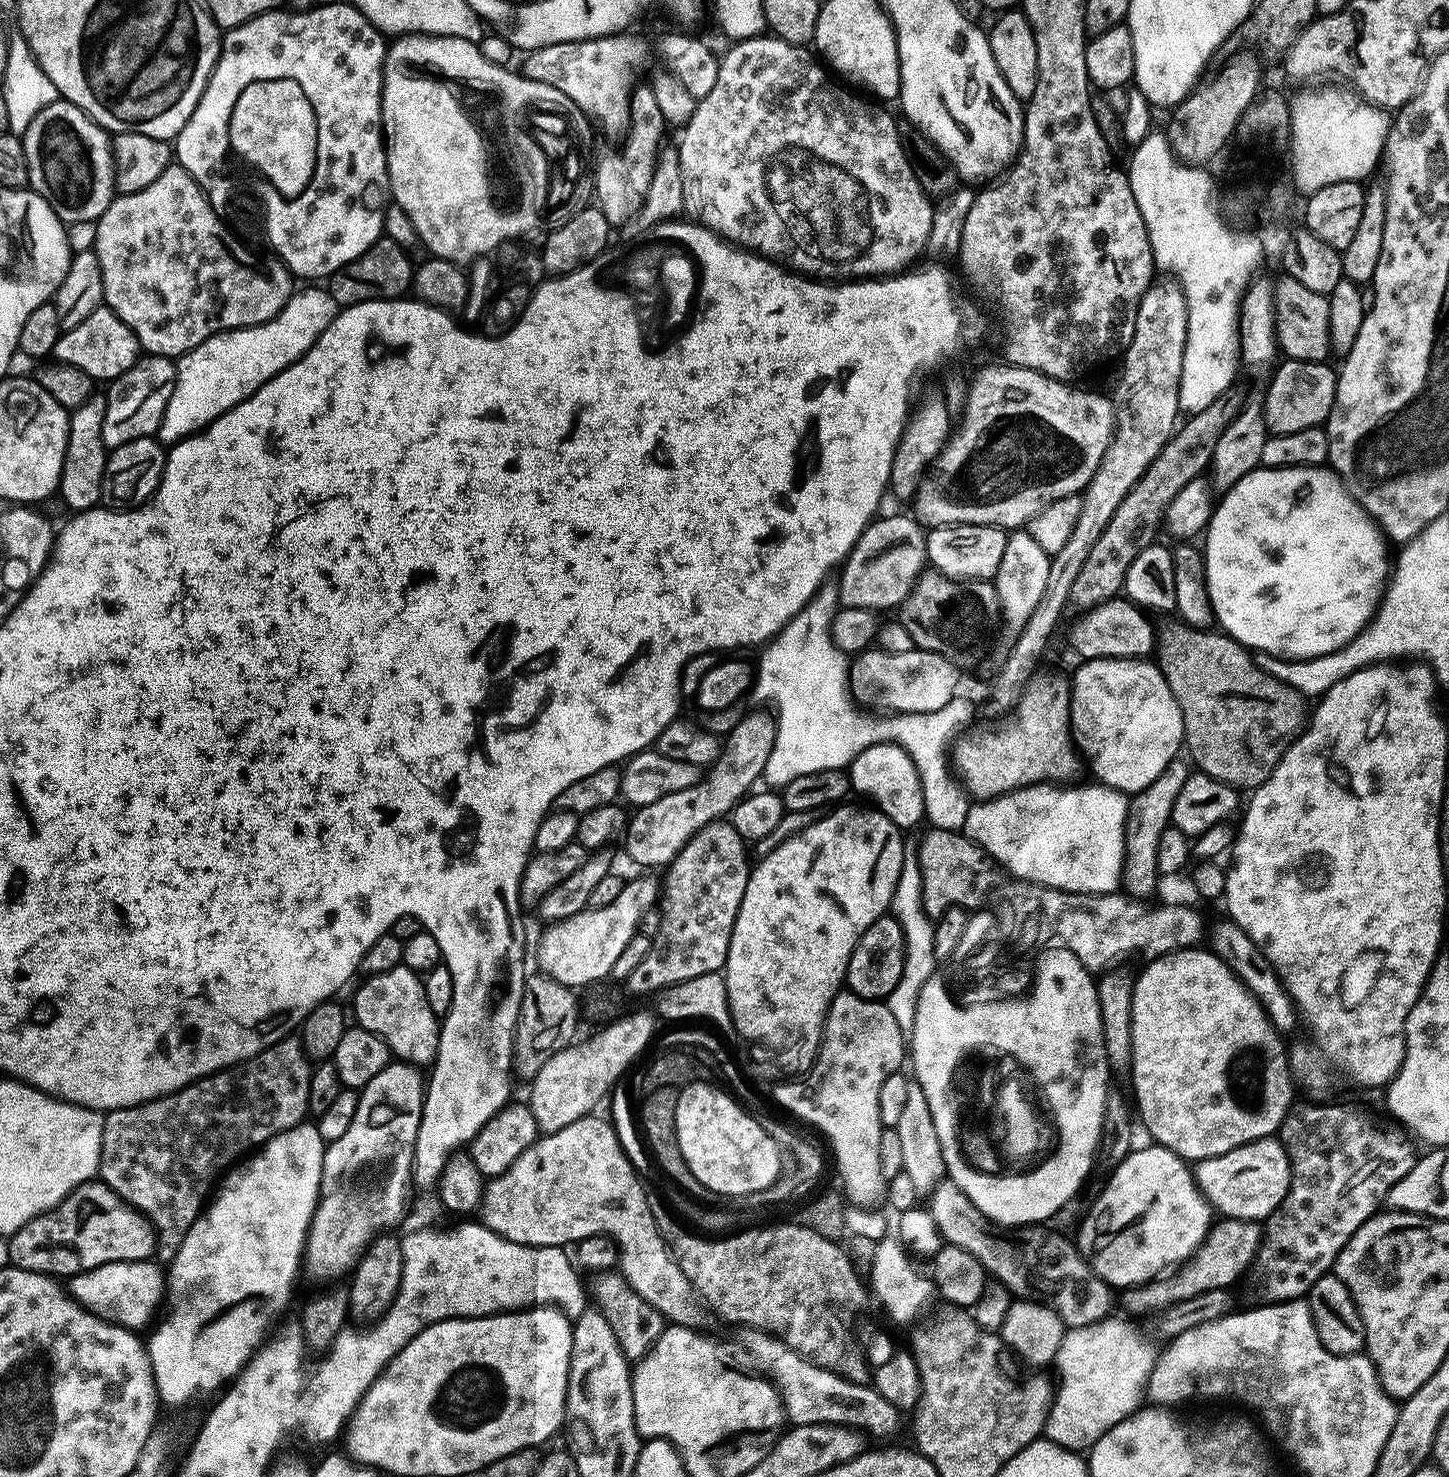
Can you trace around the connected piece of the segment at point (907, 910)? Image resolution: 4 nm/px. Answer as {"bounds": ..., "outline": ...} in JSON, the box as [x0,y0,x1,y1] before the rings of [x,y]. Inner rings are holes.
{"bounds":[886,854,938,1034],"outline":[[[916,854],[905,855],[902,870],[898,878],[898,886],[894,886],[894,894],[890,905],[891,911],[902,926],[904,935],[904,965],[902,978],[898,978],[898,986],[886,997],[890,1014],[894,1014],[898,1026],[906,1034],[911,1033],[914,1018],[918,1014],[918,998],[922,994],[922,986],[936,973],[938,961],[934,958],[934,930],[933,917],[924,908],[922,886],[924,879],[920,873],[920,858]]]}

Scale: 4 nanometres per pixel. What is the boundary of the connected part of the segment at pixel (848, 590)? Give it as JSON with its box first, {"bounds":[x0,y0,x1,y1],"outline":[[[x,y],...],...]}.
{"bounds":[838,515,928,609],"outline":[[[911,515],[883,516],[873,519],[865,528],[839,569],[838,587],[843,607],[895,609],[914,590],[920,573],[925,571],[928,559],[925,529]]]}

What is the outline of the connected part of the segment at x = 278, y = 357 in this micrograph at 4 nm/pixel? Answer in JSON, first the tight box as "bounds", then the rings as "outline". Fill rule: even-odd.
{"bounds":[158,286,338,446],"outline":[[[304,286],[304,289],[293,291],[292,297],[282,306],[282,310],[273,320],[264,324],[255,324],[249,328],[231,328],[228,332],[219,332],[194,350],[176,360],[176,385],[174,394],[164,411],[160,423],[158,439],[161,444],[171,446],[177,440],[195,436],[197,432],[213,424],[223,412],[228,412],[235,404],[240,404],[247,396],[252,396],[270,378],[274,378],[282,369],[296,363],[304,353],[309,352],[314,342],[334,322],[338,305],[324,286]]]}

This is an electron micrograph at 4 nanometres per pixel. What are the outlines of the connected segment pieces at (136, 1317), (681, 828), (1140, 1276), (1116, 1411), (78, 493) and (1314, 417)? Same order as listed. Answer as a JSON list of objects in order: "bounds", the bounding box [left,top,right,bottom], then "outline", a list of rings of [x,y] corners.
[{"bounds":[70,1262,162,1330],"outline":[[[121,1262],[77,1271],[70,1280],[71,1295],[77,1304],[89,1309],[101,1320],[119,1324],[121,1328],[140,1330],[140,1327],[151,1318],[152,1311],[155,1308],[157,1311],[162,1300],[161,1289],[159,1292],[156,1288],[148,1288],[144,1292],[143,1286],[139,1284],[139,1280],[144,1280],[151,1274],[150,1265],[148,1262]]]},{"bounds":[624,713,776,866],"outline":[[[747,713],[740,720],[738,726],[731,729],[725,737],[722,752],[715,757],[716,762],[712,768],[703,775],[698,783],[688,789],[678,790],[652,804],[639,807],[628,821],[628,829],[625,832],[624,846],[629,858],[640,866],[661,866],[670,864],[673,858],[680,852],[682,846],[686,844],[698,832],[715,820],[719,820],[729,815],[734,805],[743,799],[754,787],[754,782],[760,780],[765,770],[766,762],[769,760],[770,750],[773,749],[774,738],[776,737],[776,721],[768,713],[752,714]]]},{"bounds":[1080,1147,1214,1290],"outline":[[[1137,1147],[1129,1152],[1128,1157],[1105,1179],[1108,1181],[1097,1194],[1096,1201],[1087,1205],[1082,1218],[1084,1221],[1080,1224],[1080,1255],[1116,1290],[1135,1288],[1137,1284],[1149,1284],[1151,1280],[1189,1260],[1208,1237],[1214,1220],[1213,1209],[1196,1184],[1193,1169],[1169,1148],[1151,1147]]]},{"bounds":[1045,1316,1155,1451],"outline":[[[1111,1316],[1105,1320],[1101,1320],[1096,1324],[1091,1324],[1090,1326],[1072,1328],[1069,1329],[1063,1338],[1062,1346],[1059,1347],[1058,1354],[1054,1361],[1054,1368],[1060,1372],[1060,1384],[1057,1383],[1053,1402],[1048,1409],[1047,1422],[1045,1424],[1045,1437],[1049,1440],[1054,1441],[1058,1445],[1062,1445],[1064,1448],[1068,1448],[1072,1451],[1085,1451],[1091,1449],[1091,1447],[1096,1443],[1096,1440],[1102,1436],[1102,1434],[1108,1432],[1110,1429],[1117,1425],[1118,1422],[1128,1419],[1133,1412],[1137,1411],[1139,1407],[1138,1400],[1141,1396],[1143,1397],[1146,1385],[1148,1383],[1149,1374],[1153,1370],[1155,1364],[1155,1351],[1151,1351],[1140,1339],[1124,1332],[1124,1324],[1120,1320],[1116,1320],[1117,1317]]]},{"bounds":[58,394,110,513],"outline":[[[94,394],[80,408],[75,409],[68,422],[68,445],[58,496],[64,499],[66,507],[72,508],[73,513],[97,507],[104,494],[104,471],[110,450],[102,440],[102,422],[106,422],[106,399],[100,394]]]},{"bounds":[1262,359,1338,435],"outline":[[[1289,359],[1275,365],[1267,381],[1268,393],[1262,399],[1264,421],[1271,435],[1298,434],[1298,430],[1319,428],[1327,421],[1336,401],[1338,375],[1337,369],[1330,365],[1328,362]]]}]

